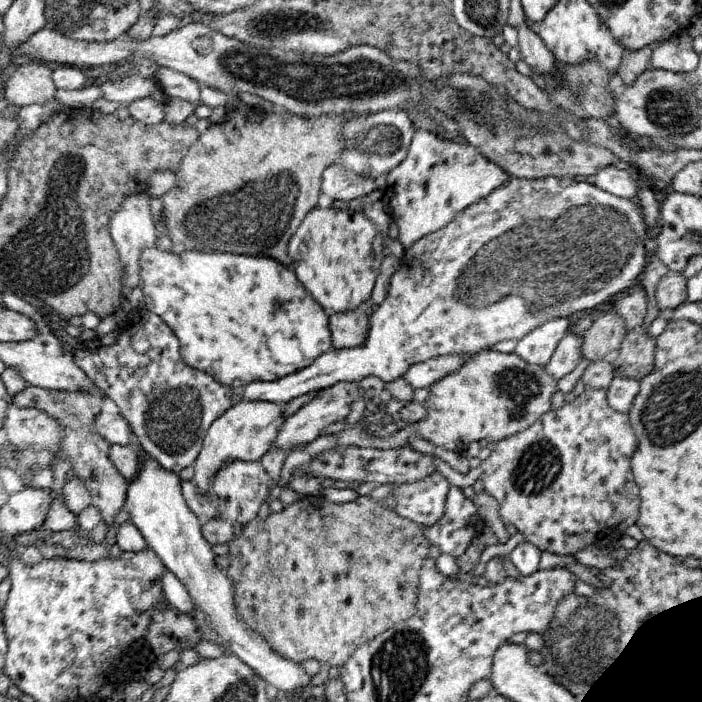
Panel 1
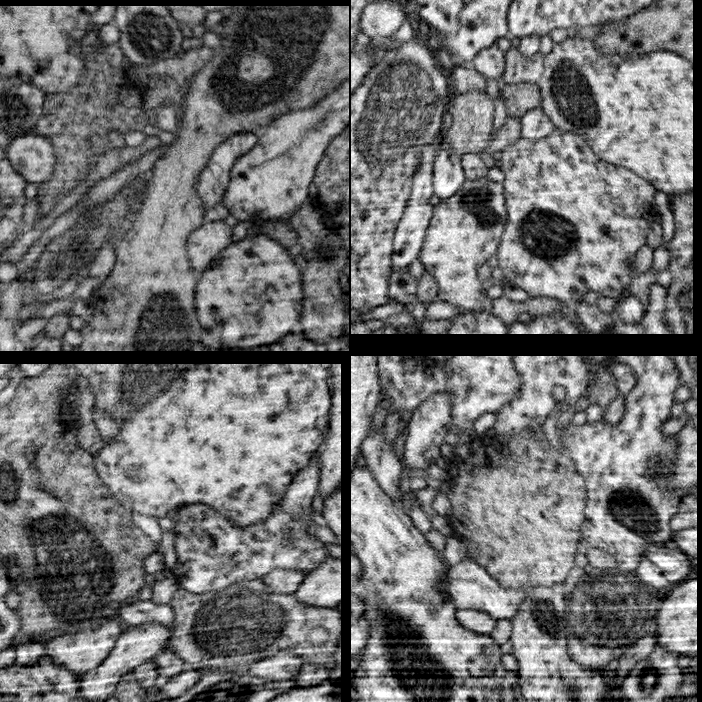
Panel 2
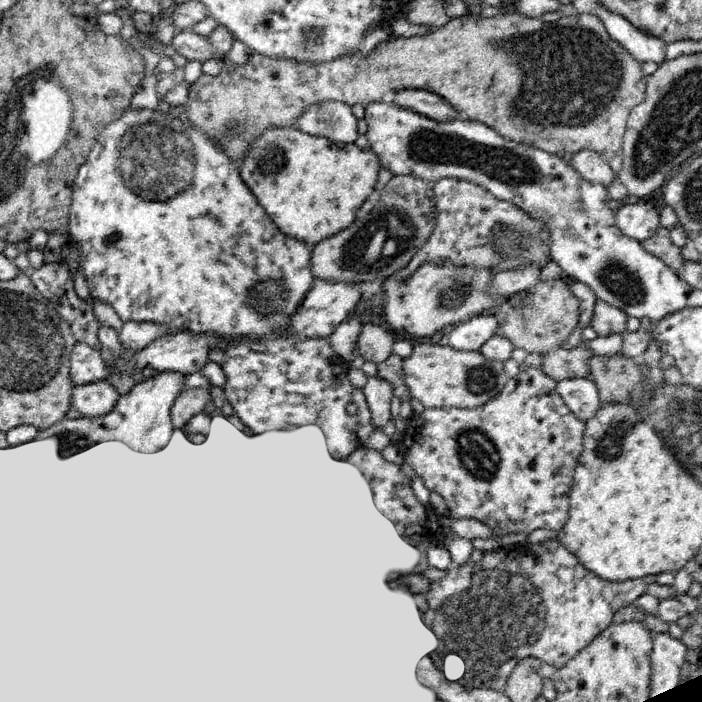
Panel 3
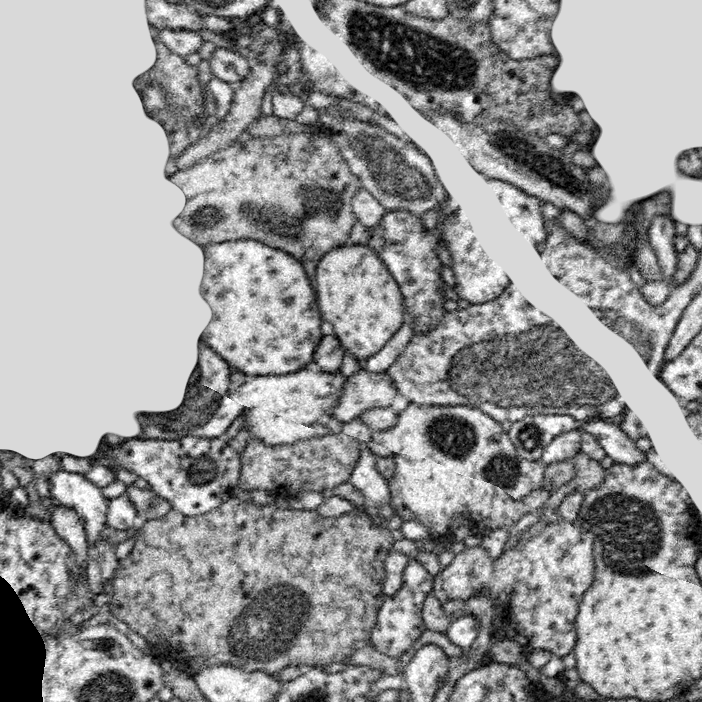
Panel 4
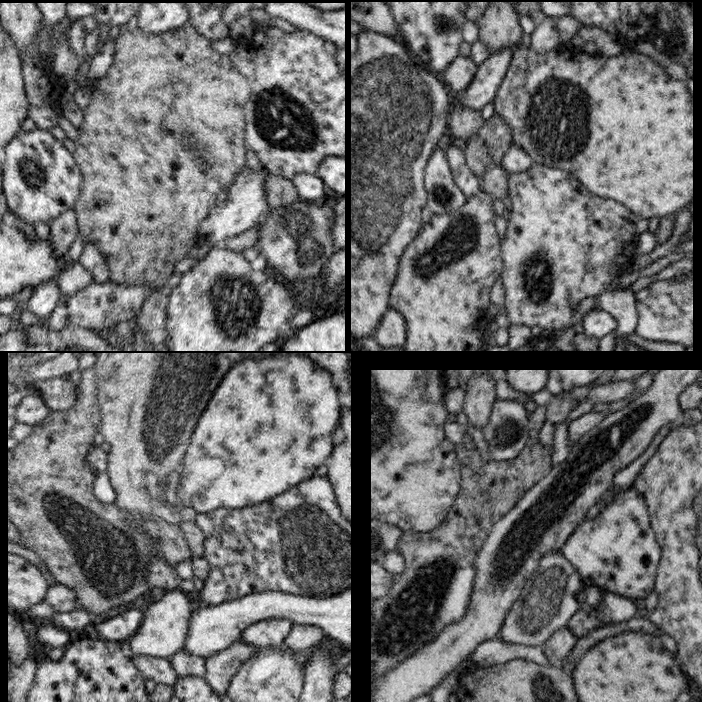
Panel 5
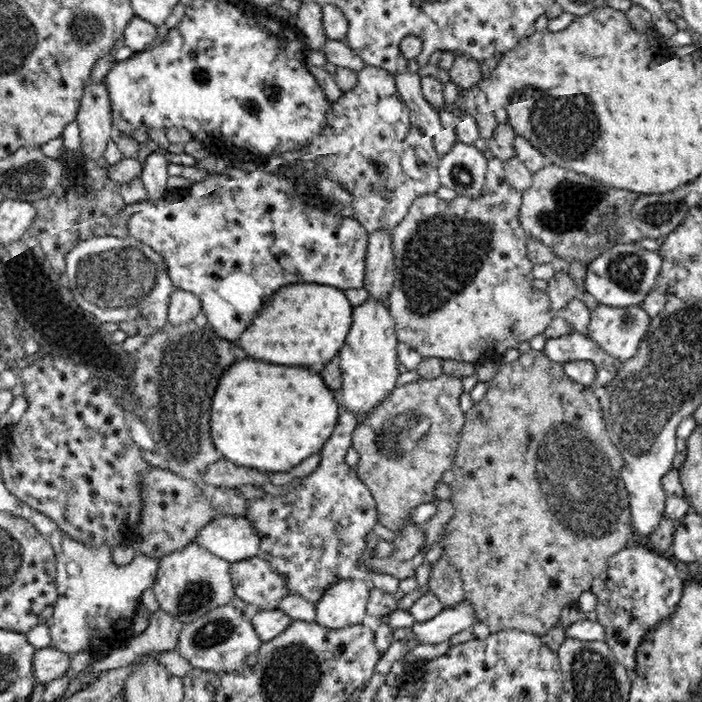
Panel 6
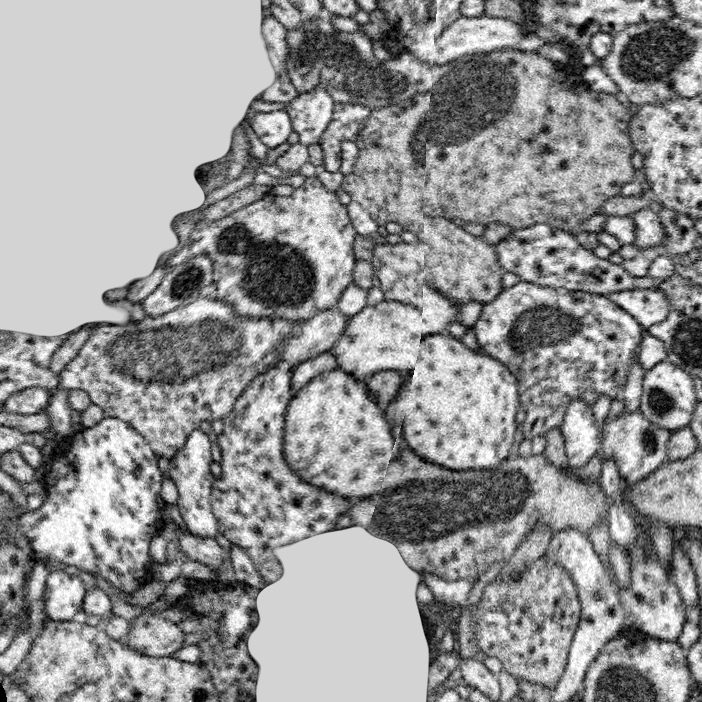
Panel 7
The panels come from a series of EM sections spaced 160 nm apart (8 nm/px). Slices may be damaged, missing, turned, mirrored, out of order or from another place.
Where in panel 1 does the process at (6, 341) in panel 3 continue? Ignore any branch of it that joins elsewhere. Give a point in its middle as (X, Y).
(75, 413)

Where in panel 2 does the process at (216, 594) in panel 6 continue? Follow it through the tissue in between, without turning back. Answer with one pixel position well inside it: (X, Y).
(83, 651)

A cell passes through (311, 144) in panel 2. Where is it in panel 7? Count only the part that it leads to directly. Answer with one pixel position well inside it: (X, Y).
(191, 473)

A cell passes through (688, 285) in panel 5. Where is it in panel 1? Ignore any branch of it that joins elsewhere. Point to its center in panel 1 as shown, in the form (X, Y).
(423, 667)

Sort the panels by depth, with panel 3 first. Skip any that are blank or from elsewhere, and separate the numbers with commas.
3, 2, 1, 5, 4, 7, 6

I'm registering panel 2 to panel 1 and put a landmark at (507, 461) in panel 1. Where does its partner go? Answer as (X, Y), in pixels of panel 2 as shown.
(522, 259)

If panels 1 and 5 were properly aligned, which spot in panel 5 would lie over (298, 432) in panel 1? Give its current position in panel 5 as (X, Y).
(28, 71)

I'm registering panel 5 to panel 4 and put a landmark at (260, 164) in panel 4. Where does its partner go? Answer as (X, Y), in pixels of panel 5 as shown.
(123, 402)

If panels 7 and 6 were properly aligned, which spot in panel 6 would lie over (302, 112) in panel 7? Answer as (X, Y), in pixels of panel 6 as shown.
(627, 326)

